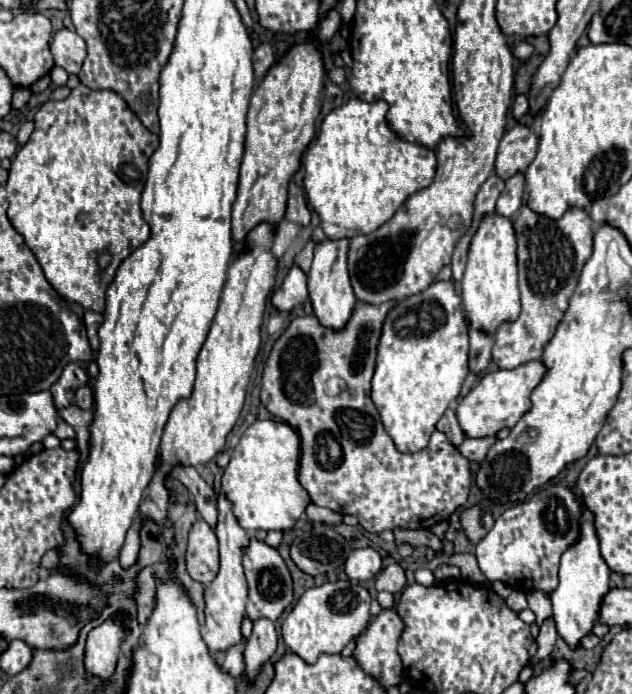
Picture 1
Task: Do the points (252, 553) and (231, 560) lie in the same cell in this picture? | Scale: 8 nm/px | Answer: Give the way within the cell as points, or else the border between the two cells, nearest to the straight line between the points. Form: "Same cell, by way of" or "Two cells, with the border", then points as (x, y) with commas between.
Two cells, with the border (246, 617), (248, 584), (246, 581), (246, 576), (242, 565), (242, 549), (249, 543), (248, 537), (250, 534)

